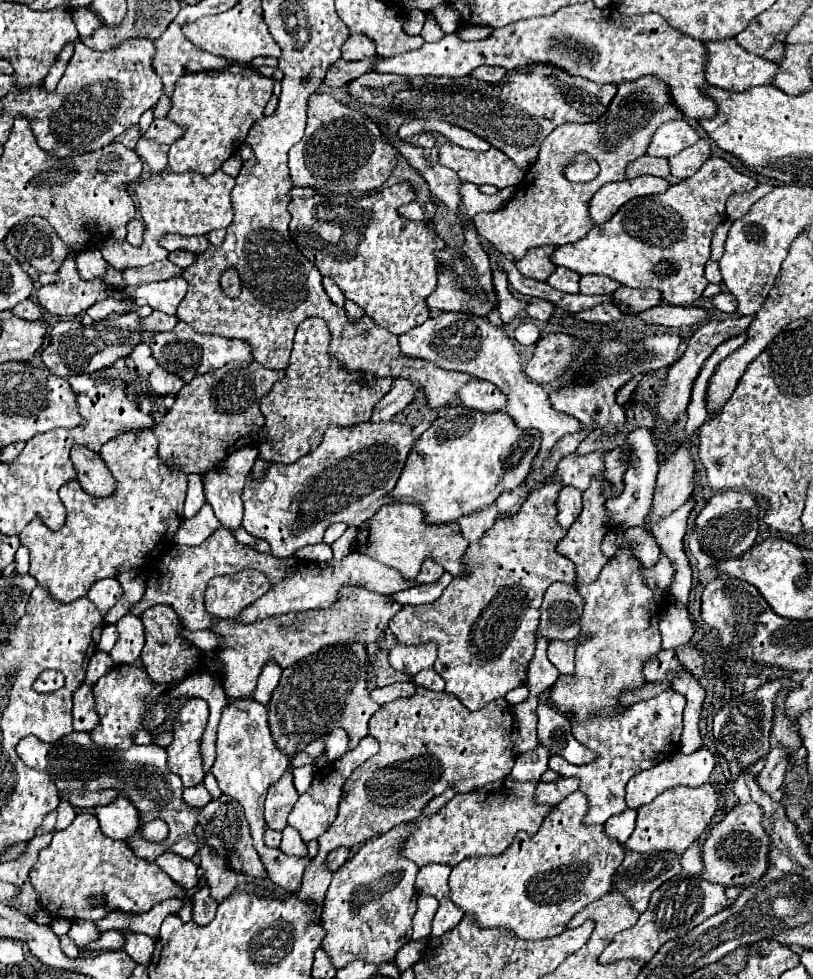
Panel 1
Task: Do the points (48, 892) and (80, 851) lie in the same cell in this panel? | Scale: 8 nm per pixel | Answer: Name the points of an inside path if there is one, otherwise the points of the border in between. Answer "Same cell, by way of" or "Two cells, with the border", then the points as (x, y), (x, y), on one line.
Same cell, by way of (79, 864)

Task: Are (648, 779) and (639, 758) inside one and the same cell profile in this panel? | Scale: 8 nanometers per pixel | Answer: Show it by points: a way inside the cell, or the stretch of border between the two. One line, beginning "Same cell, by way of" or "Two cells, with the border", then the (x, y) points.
Two cells, with the border (628, 807), (626, 803), (626, 787), (631, 778), (643, 770), (648, 770), (661, 762), (674, 758), (675, 754), (678, 753)

